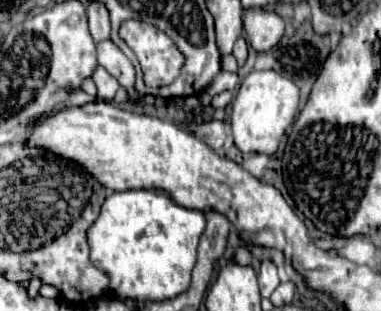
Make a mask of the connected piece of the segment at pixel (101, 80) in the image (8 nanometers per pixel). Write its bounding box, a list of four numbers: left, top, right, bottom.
[92,65,116,101]

